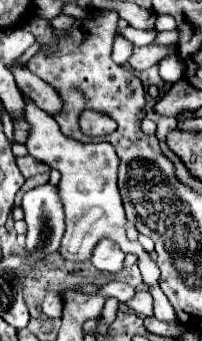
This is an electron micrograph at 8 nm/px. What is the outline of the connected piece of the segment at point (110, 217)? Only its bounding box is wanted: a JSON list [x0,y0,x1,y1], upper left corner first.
[22,94,176,322]

